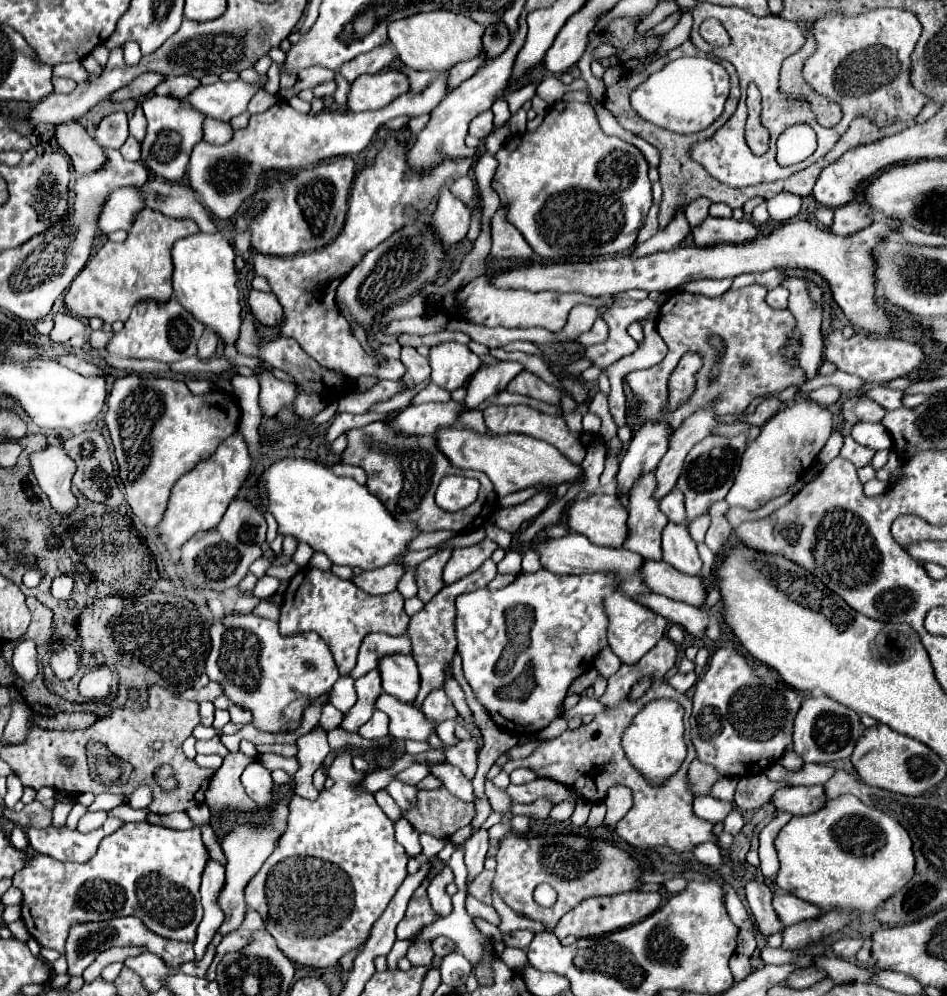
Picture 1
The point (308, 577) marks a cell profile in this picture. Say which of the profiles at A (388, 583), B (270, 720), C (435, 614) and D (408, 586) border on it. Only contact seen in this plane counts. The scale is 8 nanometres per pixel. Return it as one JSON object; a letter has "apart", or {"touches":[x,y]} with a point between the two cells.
{"A":{"touches":[370,593]},"B":{"touches":[320,638]},"C":{"touches":[407,624]},"D":{"touches":[400,594]}}

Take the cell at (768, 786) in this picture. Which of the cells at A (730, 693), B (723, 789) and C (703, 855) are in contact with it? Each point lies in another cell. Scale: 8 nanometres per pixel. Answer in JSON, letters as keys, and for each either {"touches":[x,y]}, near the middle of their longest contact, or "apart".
{"A":{"touches":[751,774]},"B":{"touches":[734,790]},"C":"apart"}

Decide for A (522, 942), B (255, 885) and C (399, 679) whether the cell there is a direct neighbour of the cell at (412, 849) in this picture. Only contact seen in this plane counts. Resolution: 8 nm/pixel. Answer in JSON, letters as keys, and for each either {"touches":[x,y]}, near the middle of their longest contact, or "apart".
{"A":"apart","B":{"touches":[398,841]},"C":"apart"}

